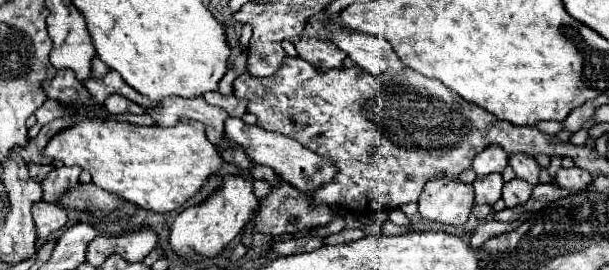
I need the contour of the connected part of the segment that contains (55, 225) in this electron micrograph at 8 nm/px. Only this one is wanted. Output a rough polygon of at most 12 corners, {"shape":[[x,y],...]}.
{"shape":[[33,204],[39,240],[47,240],[67,224],[57,204]]}

